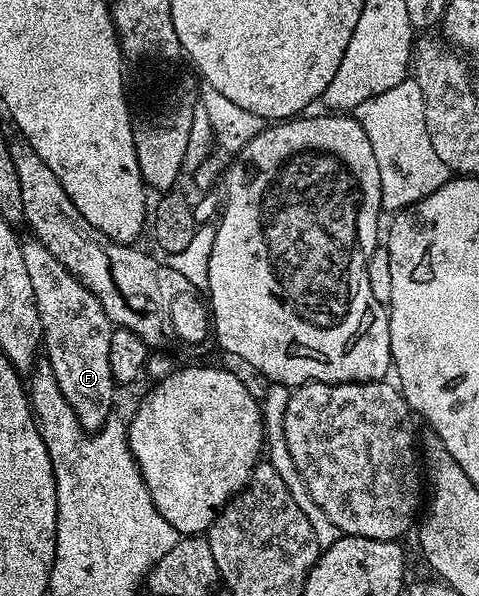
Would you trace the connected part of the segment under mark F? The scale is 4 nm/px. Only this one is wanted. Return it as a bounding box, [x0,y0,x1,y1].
[21,240,115,430]

